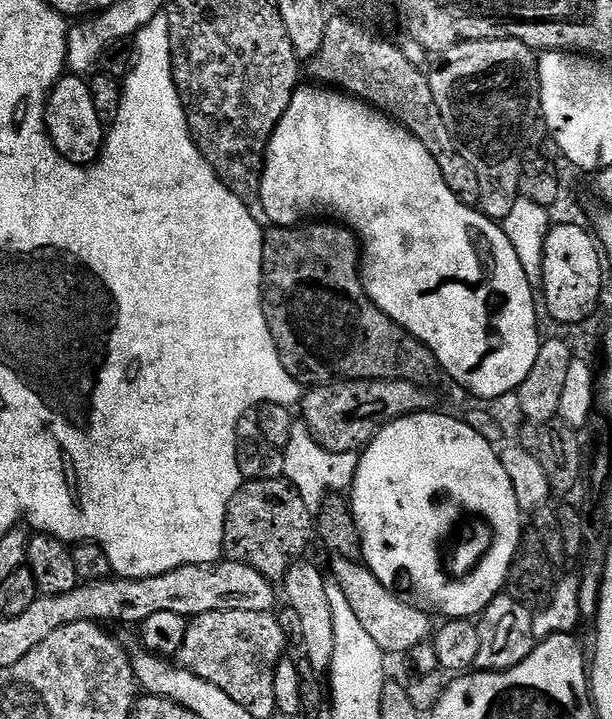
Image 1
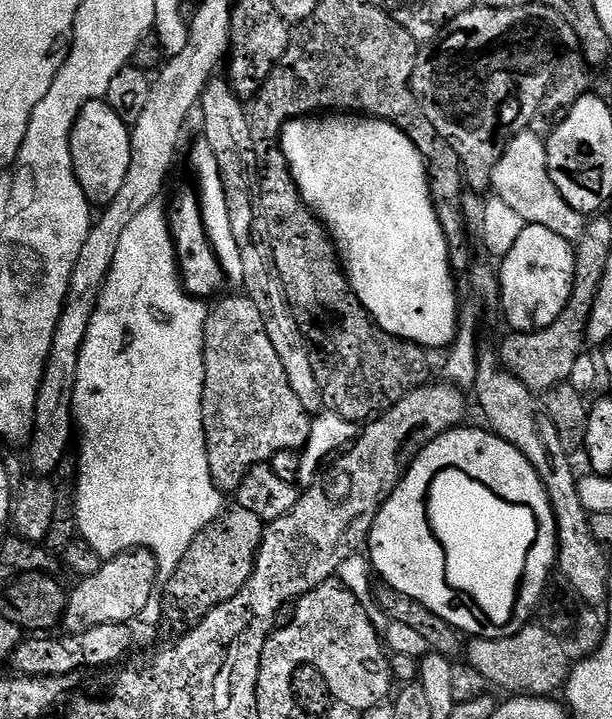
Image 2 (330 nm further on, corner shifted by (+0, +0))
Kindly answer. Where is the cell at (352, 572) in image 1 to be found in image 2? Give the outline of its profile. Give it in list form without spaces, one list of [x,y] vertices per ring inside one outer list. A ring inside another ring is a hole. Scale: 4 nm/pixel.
[[[529,626],[506,638],[472,638],[466,644],[466,662],[504,694],[551,697],[568,682],[570,663],[565,641],[543,626]]]

